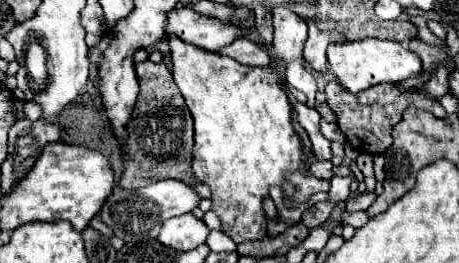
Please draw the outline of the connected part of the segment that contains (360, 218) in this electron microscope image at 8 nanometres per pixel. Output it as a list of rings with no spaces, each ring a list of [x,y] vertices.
[[[344,211],[341,216],[341,221],[343,224],[349,224],[351,227],[359,229],[359,227],[363,227],[363,225],[369,221],[369,217],[367,217],[367,213],[364,211],[359,211],[351,214]]]

